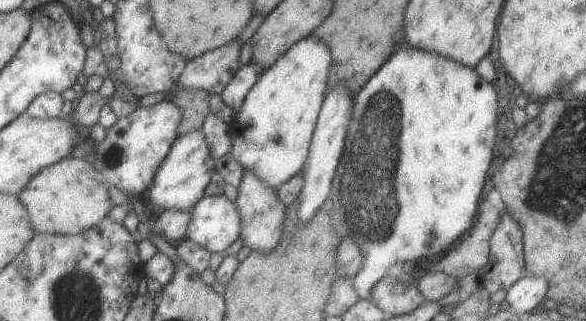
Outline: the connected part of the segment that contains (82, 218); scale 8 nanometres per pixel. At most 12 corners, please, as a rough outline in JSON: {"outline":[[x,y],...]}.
{"outline":[[65,158],[18,195],[35,229],[77,235],[113,209],[94,161]]}

